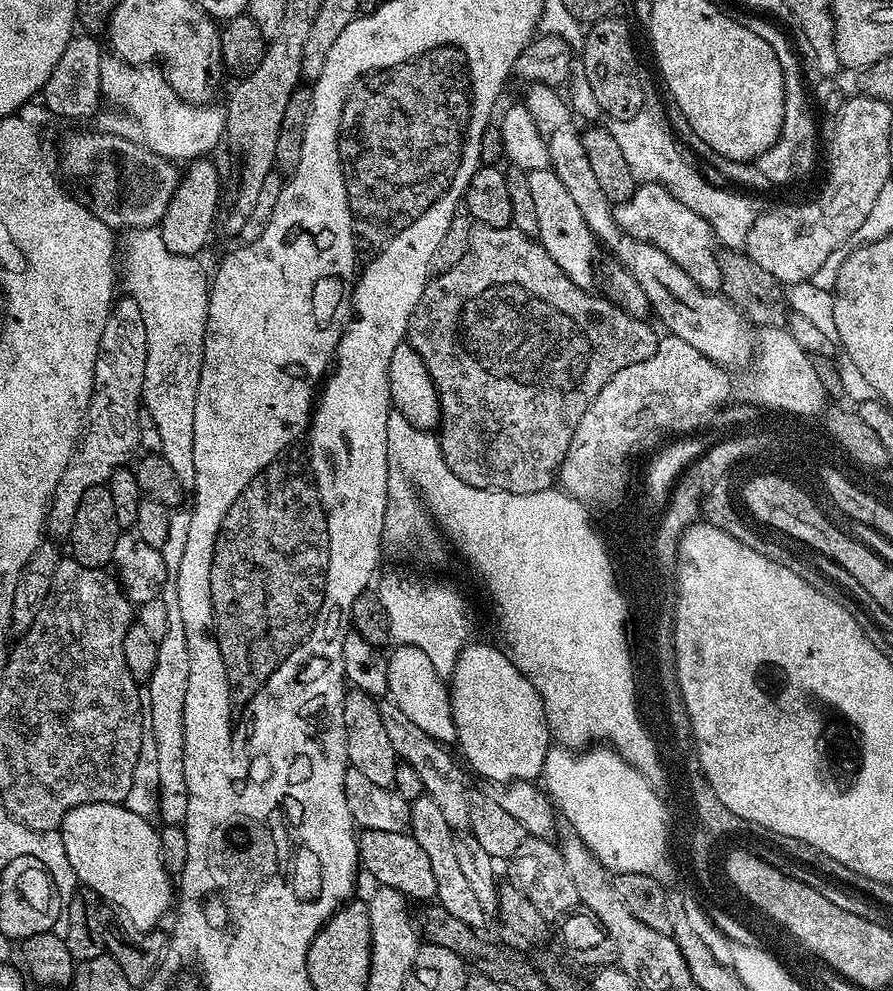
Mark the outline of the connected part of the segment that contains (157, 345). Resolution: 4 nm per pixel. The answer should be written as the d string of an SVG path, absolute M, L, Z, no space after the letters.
M159 227L134 228L123 233L122 255L118 264L122 269L122 288L142 310L146 322L146 374L144 375L143 407L154 418L162 438L159 455L170 462L175 472L190 474L194 470L194 398L198 394L198 378L204 357L204 335L208 317L208 289L210 276L199 264L196 256L179 256L171 253L162 240Z

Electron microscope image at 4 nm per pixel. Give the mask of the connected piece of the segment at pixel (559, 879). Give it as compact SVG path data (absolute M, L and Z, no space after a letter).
M539 836L525 838L522 846L518 846L518 850L514 850L514 854L506 862L506 868L508 868L506 880L507 883L517 887L540 914L546 916L549 921L556 922L569 915L580 904L580 899L578 898L578 889L574 887L574 881L570 879L570 874L566 867L566 858L562 858L559 847L555 843L551 844L552 842L551 839Z

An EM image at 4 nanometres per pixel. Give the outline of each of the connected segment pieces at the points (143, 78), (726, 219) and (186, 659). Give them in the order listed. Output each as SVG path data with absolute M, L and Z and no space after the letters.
M112 54L100 61L100 90L105 101L120 104L117 112L105 111L99 117L99 127L127 140L135 140L153 150L185 152L188 158L204 158L219 146L226 136L226 112L216 102L207 106L187 104L172 88L148 88L148 72L132 72L135 64L128 64Z
M651 108L642 109L630 120L609 119L606 127L617 140L622 155L639 183L663 185L684 206L689 206L690 210L710 220L716 239L723 247L740 248L745 245L747 233L759 216L760 206L744 194L710 184L693 164L684 158L675 135Z
M168 578L162 587L166 604L165 633L157 639L154 670L146 682L146 720L152 725L154 746L158 746L158 786L160 787L160 818L164 824L183 825L188 805L186 762L184 761L184 707L186 686L190 686L190 646L182 626L182 610L178 610L175 579Z

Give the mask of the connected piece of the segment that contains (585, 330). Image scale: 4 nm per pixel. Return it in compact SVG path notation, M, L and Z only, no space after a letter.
M485 224L473 227L470 233L468 249L466 254L462 254L462 262L455 264L450 270L433 275L428 281L428 285L424 287L422 298L418 298L418 306L414 306L414 314L408 323L408 334L406 343L415 350L422 358L422 362L426 362L426 370L430 374L430 378L436 384L436 391L440 394L440 423L438 425L438 439L440 449L442 450L442 458L446 462L446 466L450 466L450 470L454 470L454 474L458 474L458 478L462 478L462 482L466 482L475 488L496 488L500 492L513 492L514 494L534 494L541 492L546 486L544 480L544 472L559 473L560 463L566 458L566 450L568 443L574 438L574 430L578 426L578 422L582 422L582 414L586 414L586 410L590 406L590 402L594 402L594 398L598 398L598 390L602 390L602 386L606 386L606 382L610 382L610 378L620 368L630 366L634 362L642 362L646 358L650 358L650 354L654 354L658 343L658 332L655 332L647 323L647 319L632 316L629 312L623 312L611 299L603 300L600 296L591 296L593 293L587 288L579 288L574 282L570 282L570 278L560 269L560 263L554 258L550 258L550 254L546 254L544 247L540 245L539 239L529 238L529 235L520 232L516 227L509 226L506 228L491 228Z

